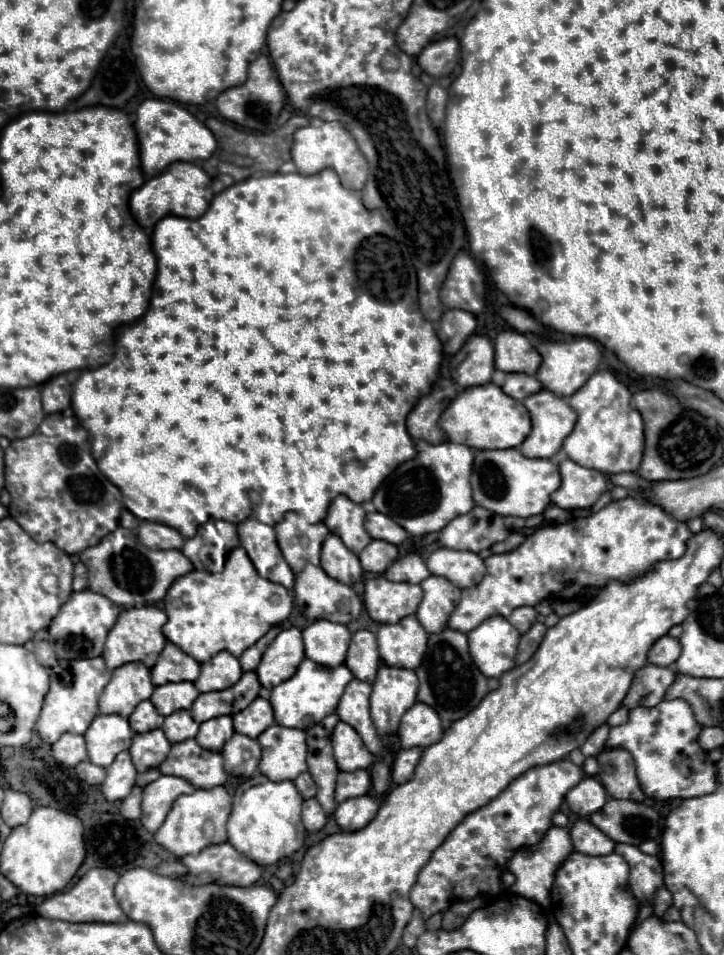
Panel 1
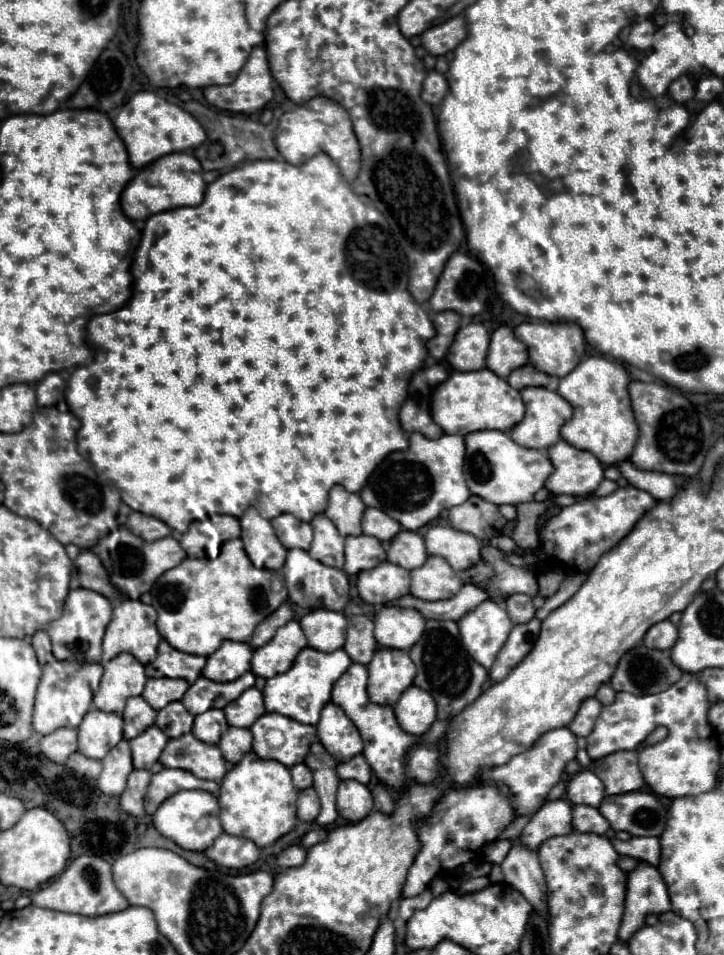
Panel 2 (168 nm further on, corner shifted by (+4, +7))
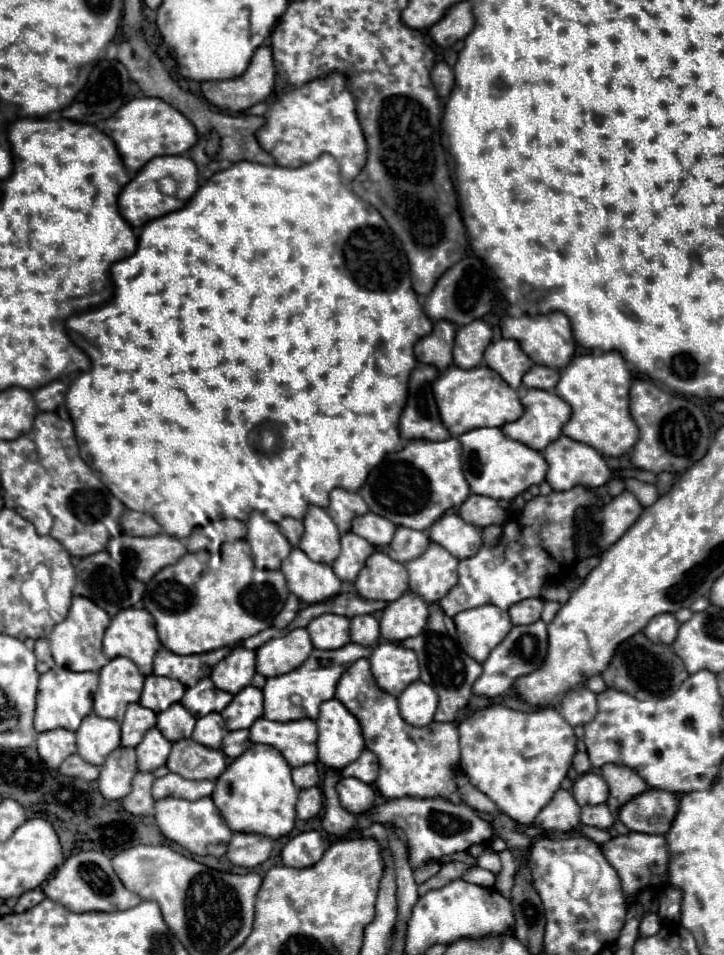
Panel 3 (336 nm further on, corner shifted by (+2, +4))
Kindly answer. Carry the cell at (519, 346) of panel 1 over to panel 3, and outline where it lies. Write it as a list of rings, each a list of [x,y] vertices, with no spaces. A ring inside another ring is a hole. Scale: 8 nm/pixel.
[[[500,338],[486,348],[484,362],[488,368],[494,368],[512,388],[520,388],[522,376],[530,370],[532,360],[514,344],[514,340]]]

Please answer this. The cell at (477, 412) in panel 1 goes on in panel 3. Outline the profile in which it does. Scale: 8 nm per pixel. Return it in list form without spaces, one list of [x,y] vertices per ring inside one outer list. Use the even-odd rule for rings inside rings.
[[[448,366],[448,370],[432,382],[432,390],[436,396],[442,422],[446,424],[452,436],[460,436],[470,428],[484,428],[484,426],[500,428],[502,424],[508,424],[510,420],[518,420],[518,416],[522,416],[522,404],[518,392],[510,388],[502,380],[502,376],[498,376],[498,372],[490,370],[488,366],[478,366],[470,370]]]

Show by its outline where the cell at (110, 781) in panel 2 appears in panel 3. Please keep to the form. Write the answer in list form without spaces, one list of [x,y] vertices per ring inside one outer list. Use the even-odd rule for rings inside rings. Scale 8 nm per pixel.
[[[116,748],[106,762],[100,766],[100,792],[108,800],[122,800],[130,794],[130,784],[136,774],[136,750],[134,748]]]

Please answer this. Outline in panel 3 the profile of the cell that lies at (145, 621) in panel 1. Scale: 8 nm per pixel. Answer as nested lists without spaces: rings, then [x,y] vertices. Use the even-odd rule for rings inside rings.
[[[126,608],[112,618],[104,636],[106,658],[126,656],[138,664],[144,676],[152,674],[152,662],[160,648],[154,618],[146,610]]]

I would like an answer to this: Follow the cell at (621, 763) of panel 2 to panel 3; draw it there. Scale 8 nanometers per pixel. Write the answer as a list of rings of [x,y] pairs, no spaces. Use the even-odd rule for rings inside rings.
[[[604,764],[600,768],[602,778],[606,780],[608,788],[610,788],[610,798],[608,798],[608,808],[612,814],[618,814],[618,810],[630,802],[634,796],[642,794],[648,784],[630,768],[626,766],[618,766],[618,764]]]

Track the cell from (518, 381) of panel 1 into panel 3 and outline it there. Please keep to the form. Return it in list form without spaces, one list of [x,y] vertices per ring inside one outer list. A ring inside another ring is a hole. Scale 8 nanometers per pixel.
[[[534,364],[530,368],[530,372],[526,372],[524,376],[524,386],[526,388],[542,388],[542,390],[554,390],[556,382],[558,382],[560,372],[556,368],[548,368],[542,364]]]

